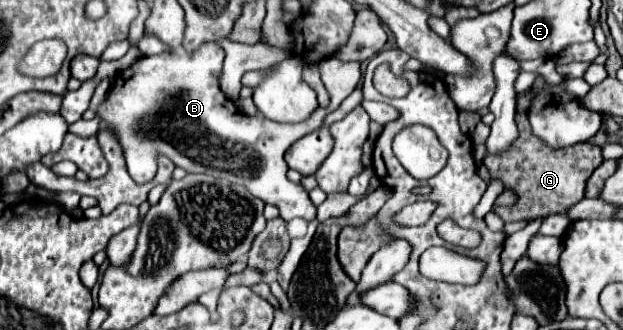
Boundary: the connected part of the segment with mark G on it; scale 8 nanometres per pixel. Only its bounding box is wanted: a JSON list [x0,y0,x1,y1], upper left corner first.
[484,115,602,221]

